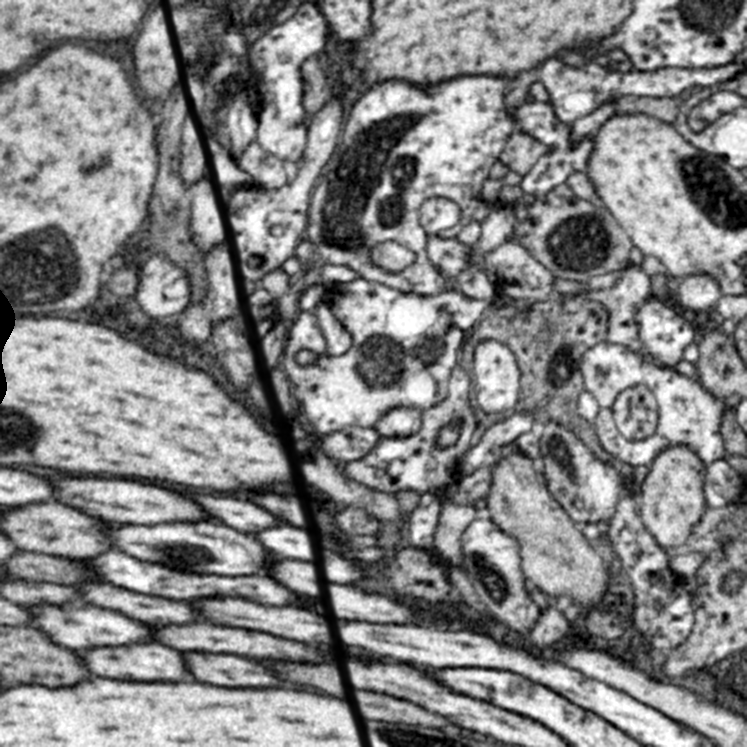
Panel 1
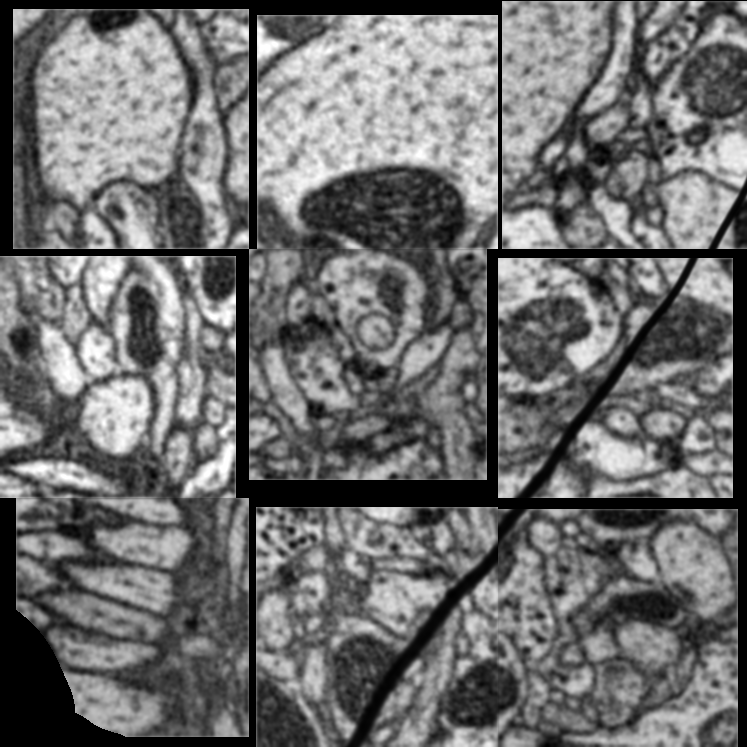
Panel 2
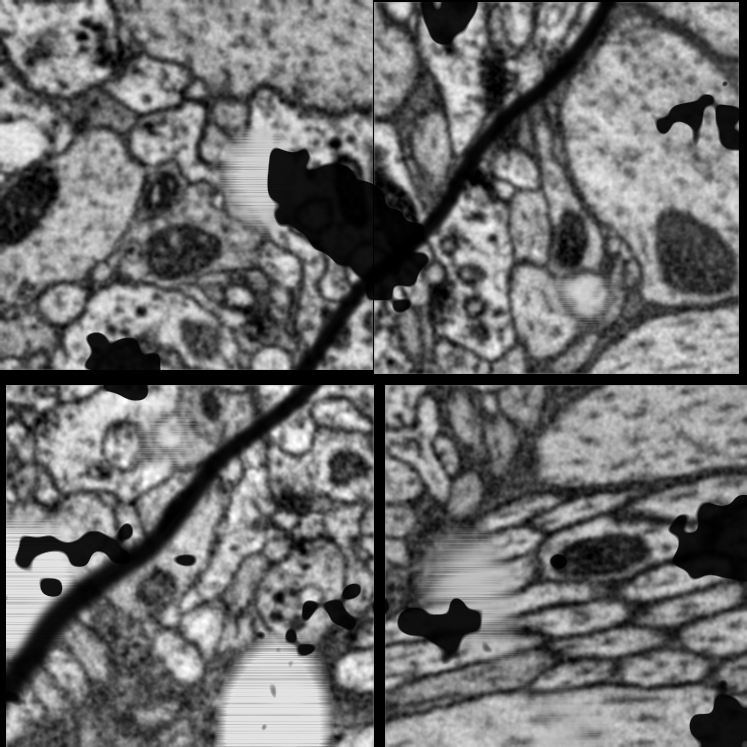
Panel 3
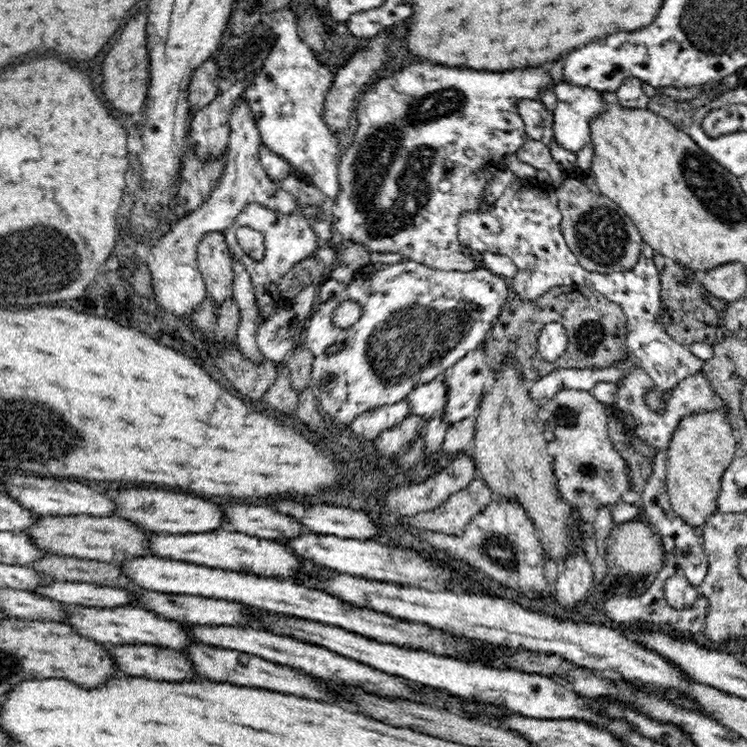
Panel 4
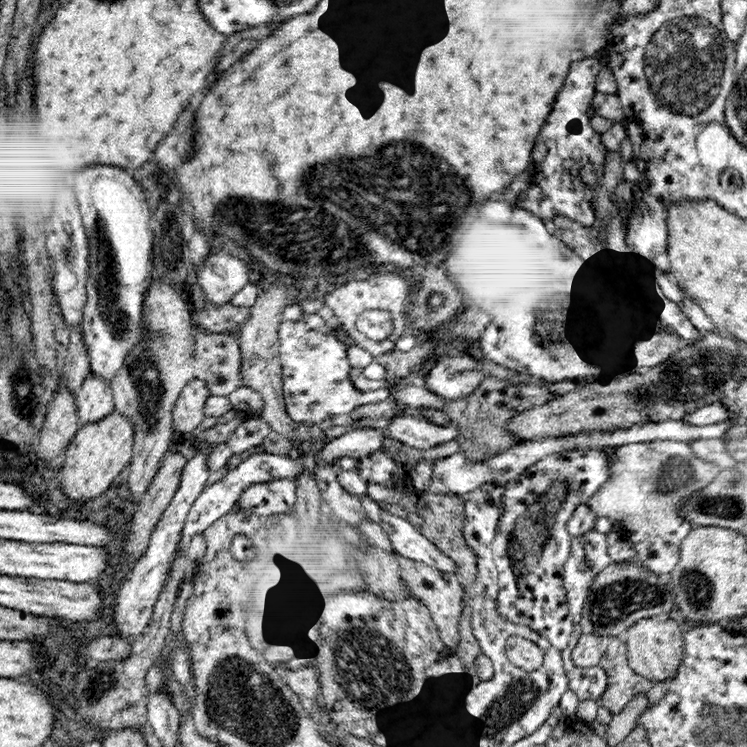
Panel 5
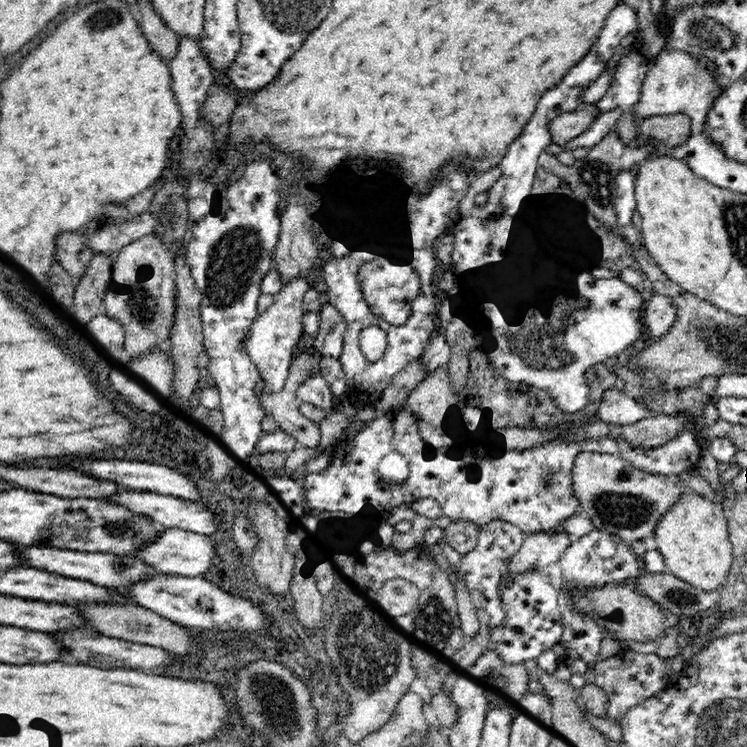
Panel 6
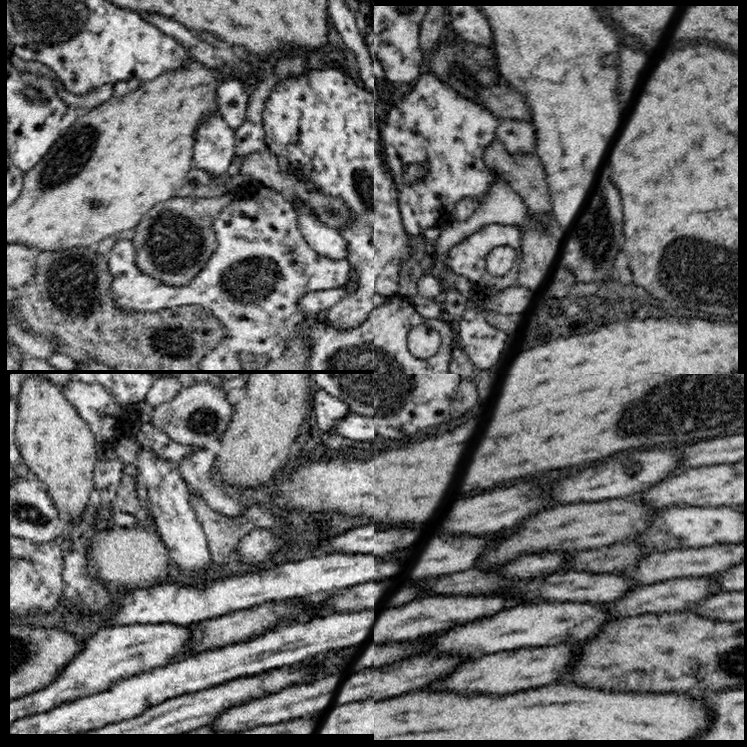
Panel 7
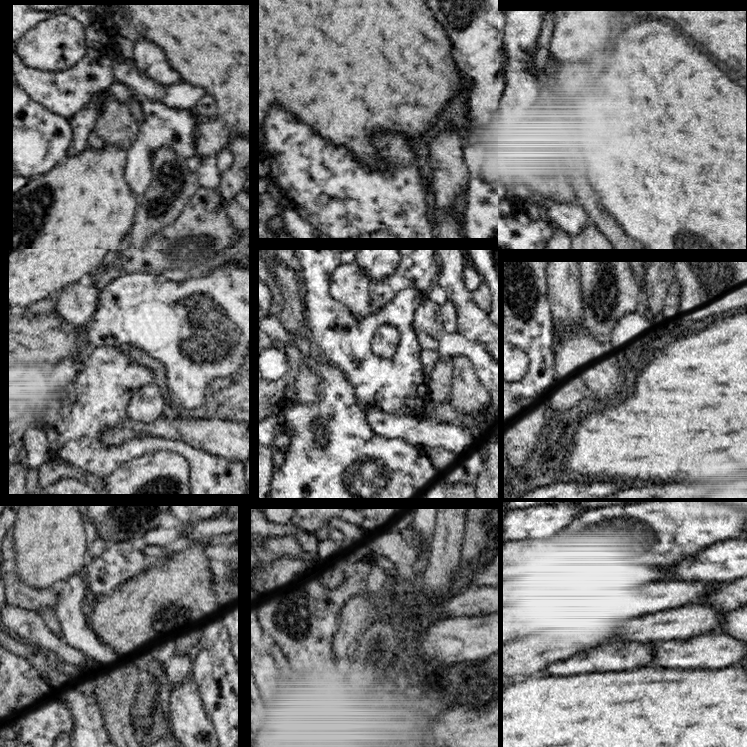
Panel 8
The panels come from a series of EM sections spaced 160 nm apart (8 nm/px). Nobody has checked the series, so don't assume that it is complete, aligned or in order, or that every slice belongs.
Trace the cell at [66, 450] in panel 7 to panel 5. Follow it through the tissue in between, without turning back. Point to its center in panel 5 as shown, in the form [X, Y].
[713, 574]

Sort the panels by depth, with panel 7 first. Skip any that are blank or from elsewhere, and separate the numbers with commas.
7, 4, 1, 3, 8, 6, 2, 5

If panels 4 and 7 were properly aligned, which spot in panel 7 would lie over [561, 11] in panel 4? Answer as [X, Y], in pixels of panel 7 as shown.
[214, 0]

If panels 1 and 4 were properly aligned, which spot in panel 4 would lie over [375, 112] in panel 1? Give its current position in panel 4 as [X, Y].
[385, 99]

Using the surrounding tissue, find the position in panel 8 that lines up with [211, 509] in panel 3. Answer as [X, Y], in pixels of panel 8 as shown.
[218, 534]

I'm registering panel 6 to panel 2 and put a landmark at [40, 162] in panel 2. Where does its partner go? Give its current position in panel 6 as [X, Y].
[27, 167]

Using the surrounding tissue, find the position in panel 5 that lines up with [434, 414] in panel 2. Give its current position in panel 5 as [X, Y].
[424, 417]

